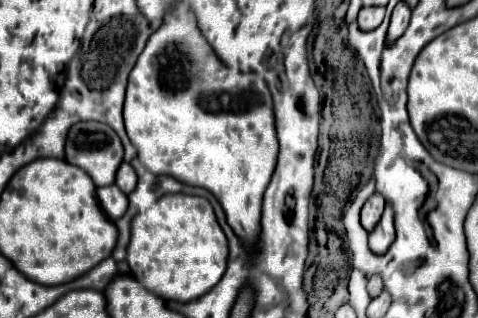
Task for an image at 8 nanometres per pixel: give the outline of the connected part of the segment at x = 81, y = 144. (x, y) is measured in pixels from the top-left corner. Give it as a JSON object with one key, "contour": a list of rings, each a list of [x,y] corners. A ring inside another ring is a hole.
{"contour":[[[80,121],[70,127],[68,139],[66,139],[66,161],[72,165],[78,165],[80,169],[86,169],[90,173],[96,187],[112,185],[118,165],[122,163],[122,143],[120,137],[114,133],[112,127],[98,123],[98,121]]]}

